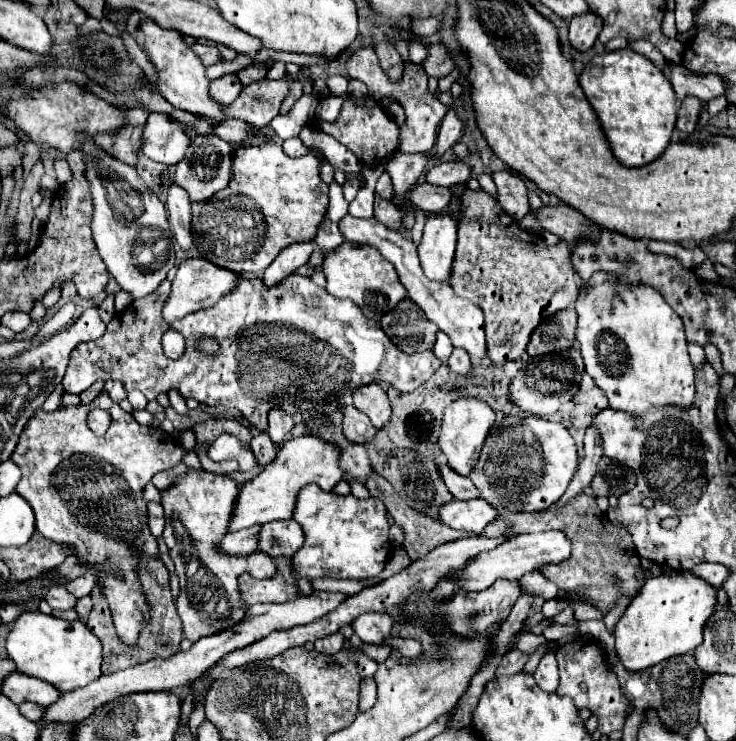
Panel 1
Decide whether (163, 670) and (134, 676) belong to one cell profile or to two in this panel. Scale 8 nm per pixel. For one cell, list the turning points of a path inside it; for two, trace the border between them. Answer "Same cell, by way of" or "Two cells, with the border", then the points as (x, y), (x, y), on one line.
Same cell, by way of (149, 673)

